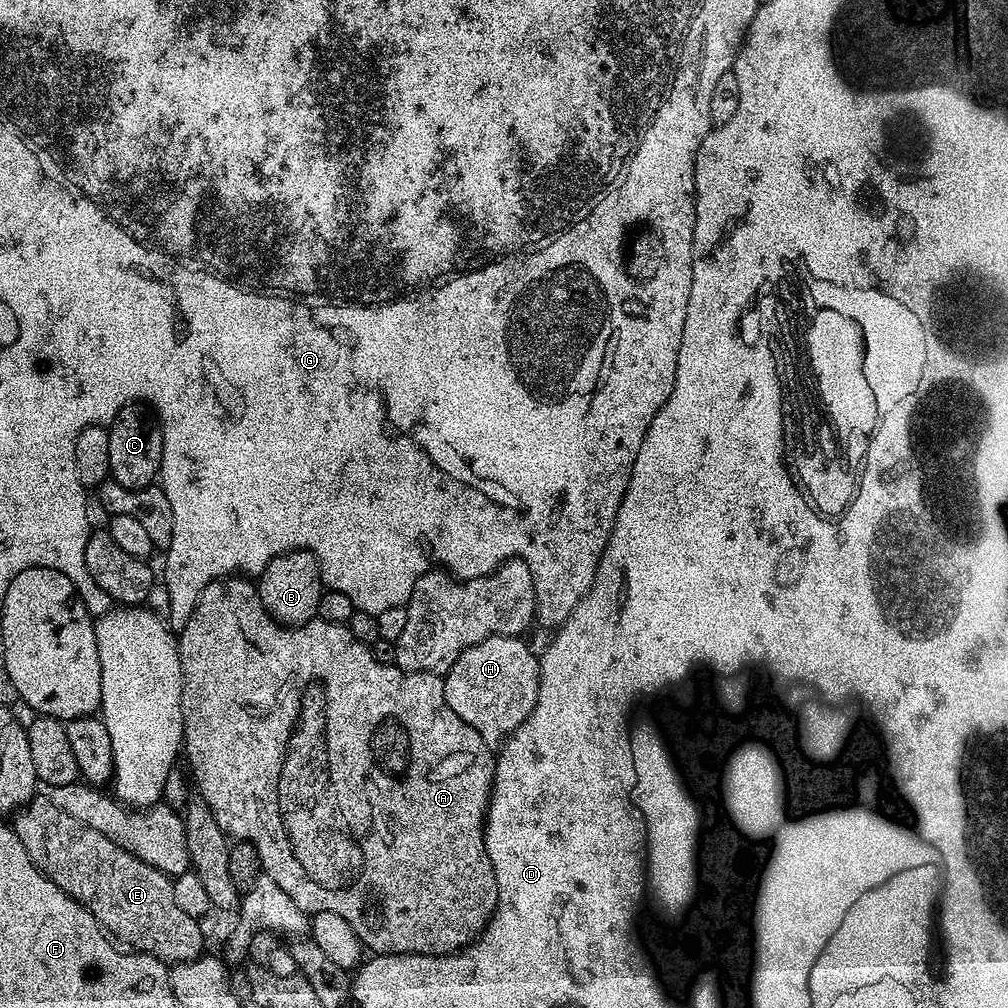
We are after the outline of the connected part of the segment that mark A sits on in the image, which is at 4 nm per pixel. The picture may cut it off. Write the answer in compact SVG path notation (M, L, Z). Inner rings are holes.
M233 574L227 578L215 580L212 584L207 584L202 590L200 601L196 603L194 614L186 622L186 626L179 629L178 643L180 645L180 661L182 662L182 674L184 675L184 685L182 686L182 714L184 715L184 742L182 745L183 755L188 755L187 767L190 769L191 779L196 779L194 788L198 791L199 799L206 801L218 826L229 837L237 841L249 840L258 850L258 858L262 858L264 867L263 875L274 878L290 898L294 898L296 905L306 913L315 914L317 912L329 912L330 914L342 914L350 926L358 934L360 943L372 954L383 954L386 956L405 956L414 954L415 956L450 956L459 953L461 948L468 947L477 936L483 932L485 926L492 921L492 915L498 902L498 882L494 874L494 866L490 862L490 854L486 854L486 842L484 841L484 818L488 815L488 799L492 796L492 779L496 773L496 756L490 745L474 730L474 726L466 726L454 710L446 702L444 693L444 681L435 672L404 672L401 668L393 664L383 664L378 662L372 652L371 647L358 638L348 629L347 624L335 624L326 622L319 618L307 620L304 624L295 626L285 626L277 624L276 619L270 615L260 604L260 595L256 593L256 584L251 579L240 574Z

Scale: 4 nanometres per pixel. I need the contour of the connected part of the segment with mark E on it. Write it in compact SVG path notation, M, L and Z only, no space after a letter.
M40 795L33 796L29 804L19 809L16 818L16 837L18 842L22 842L22 846L26 846L26 854L30 854L34 866L38 866L41 874L50 878L54 886L58 886L70 898L78 901L99 922L109 937L115 938L129 949L163 960L169 966L187 960L197 960L205 951L204 932L200 929L201 921L190 918L190 914L185 914L174 903L172 880L164 873L128 853L122 846L116 845L97 830L78 822L66 814L65 810L60 810L53 802Z

